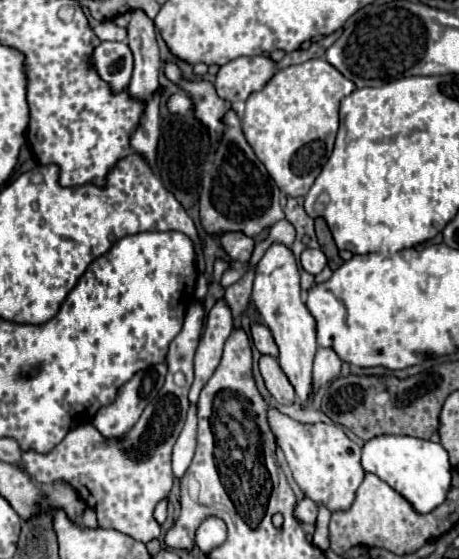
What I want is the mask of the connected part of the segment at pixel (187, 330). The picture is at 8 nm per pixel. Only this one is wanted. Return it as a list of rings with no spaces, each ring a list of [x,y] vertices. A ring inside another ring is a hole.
[[[196,301],[186,313],[182,331],[170,343],[170,351],[166,357],[170,371],[164,387],[160,389],[158,397],[144,409],[142,417],[128,433],[118,439],[106,439],[90,423],[76,427],[50,453],[42,455],[30,449],[22,455],[24,469],[30,473],[30,477],[38,483],[70,483],[86,501],[86,505],[96,511],[100,527],[116,529],[142,543],[158,539],[160,525],[156,523],[152,511],[160,499],[168,497],[174,483],[170,457],[188,411],[188,391],[194,379],[194,353],[202,331],[202,321],[204,307]],[[178,371],[186,375],[186,385],[182,387],[174,381],[174,375]]]

